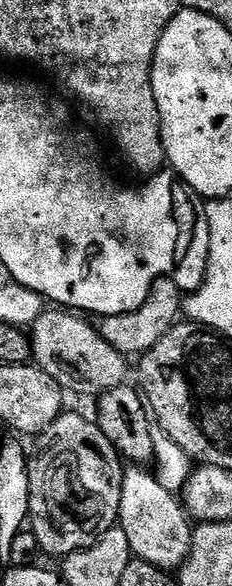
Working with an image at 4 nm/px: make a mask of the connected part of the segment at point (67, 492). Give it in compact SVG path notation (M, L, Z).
M63 412L55 420L55 424L51 424L51 428L47 428L44 434L40 435L39 442L41 442L41 451L38 452L37 458L32 459L30 468L31 478L31 498L32 515L31 528L37 533L37 542L49 554L61 554L60 556L68 556L74 554L76 550L84 550L86 546L92 546L98 538L102 538L108 530L114 529L118 525L121 517L121 497L123 496L123 484L125 483L126 467L121 466L123 461L122 455L119 453L115 443L101 431L100 425L92 417L84 418L81 414L69 414L70 412Z

